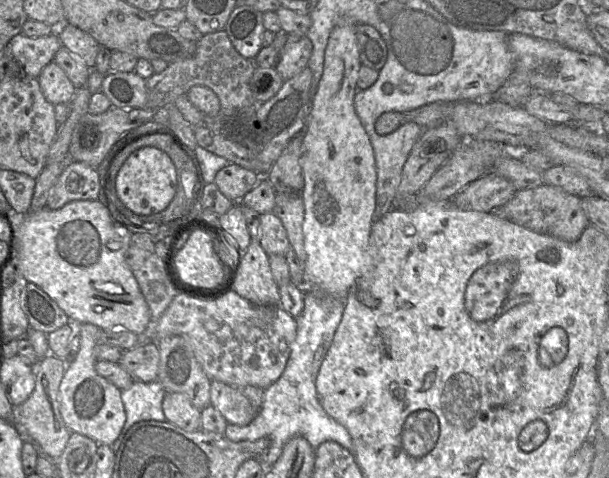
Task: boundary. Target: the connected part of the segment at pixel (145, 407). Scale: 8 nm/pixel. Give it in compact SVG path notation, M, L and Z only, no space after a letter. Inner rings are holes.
M134 381L128 389L121 390L121 399L126 413L126 421L118 438L110 445L116 453L127 431L137 422L155 420L166 421L162 409L165 389L159 381Z

